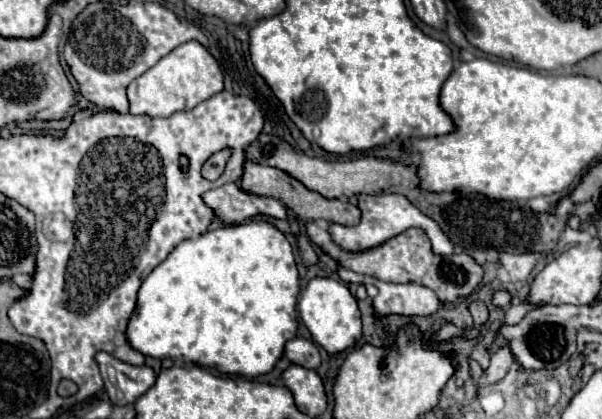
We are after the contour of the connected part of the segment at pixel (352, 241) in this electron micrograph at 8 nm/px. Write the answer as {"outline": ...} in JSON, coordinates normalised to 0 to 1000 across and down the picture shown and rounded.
{"outline":[[[603,465],[603,518],[596,537],[590,542],[570,542],[570,537],[547,537],[547,556],[560,585],[566,585],[576,599],[603,599],[620,594],[643,570],[669,556],[679,542],[703,547],[709,566],[716,570],[716,587],[723,609],[752,609],[752,580],[743,570],[743,561],[733,551],[733,542],[709,513],[703,513],[683,480],[676,480],[669,465]]]}

